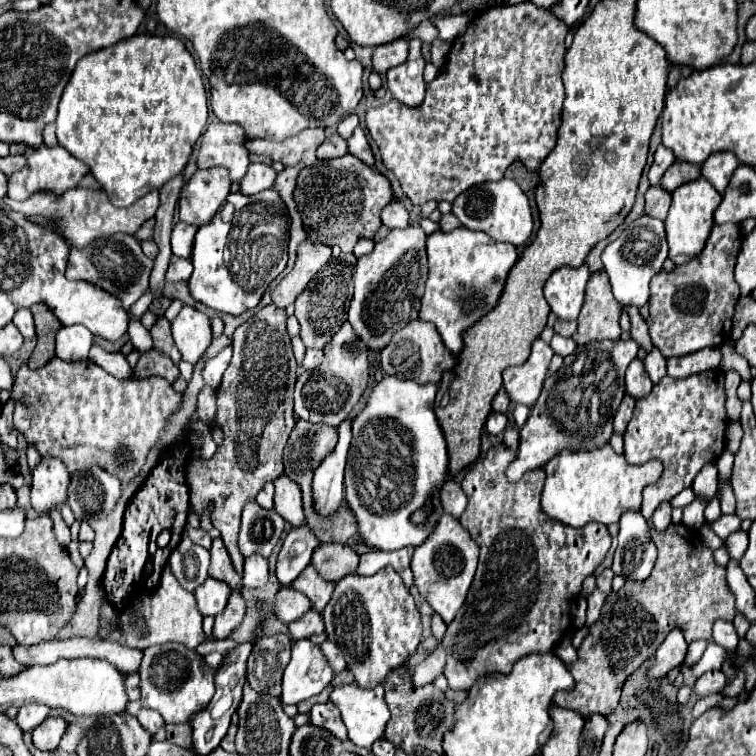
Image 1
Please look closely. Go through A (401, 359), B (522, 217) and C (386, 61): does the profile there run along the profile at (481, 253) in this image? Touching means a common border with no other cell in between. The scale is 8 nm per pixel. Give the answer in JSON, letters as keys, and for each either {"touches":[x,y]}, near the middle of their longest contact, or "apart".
{"A":{"touches":[439,335]},"B":{"touches":[489,235]},"C":"apart"}

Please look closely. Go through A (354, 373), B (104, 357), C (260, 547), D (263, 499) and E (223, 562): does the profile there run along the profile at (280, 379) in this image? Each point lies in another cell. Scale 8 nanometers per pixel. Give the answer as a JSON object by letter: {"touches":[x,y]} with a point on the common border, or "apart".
{"A":{"touches":[292,395]},"B":"apart","C":{"touches":[240,526]},"D":{"touches":[261,488]},"E":{"touches":[229,556]}}

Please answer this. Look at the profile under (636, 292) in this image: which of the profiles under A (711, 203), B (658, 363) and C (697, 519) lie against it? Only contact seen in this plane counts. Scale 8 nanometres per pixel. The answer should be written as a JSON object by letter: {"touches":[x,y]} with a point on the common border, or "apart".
{"A":{"touches":[666,238]},"B":"apart","C":"apart"}

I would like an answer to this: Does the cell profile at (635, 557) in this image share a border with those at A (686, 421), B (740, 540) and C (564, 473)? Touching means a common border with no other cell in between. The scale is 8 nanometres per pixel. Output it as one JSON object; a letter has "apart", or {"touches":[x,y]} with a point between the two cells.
{"A":{"touches":[643,516]},"B":"apart","C":{"touches":[625,512]}}

